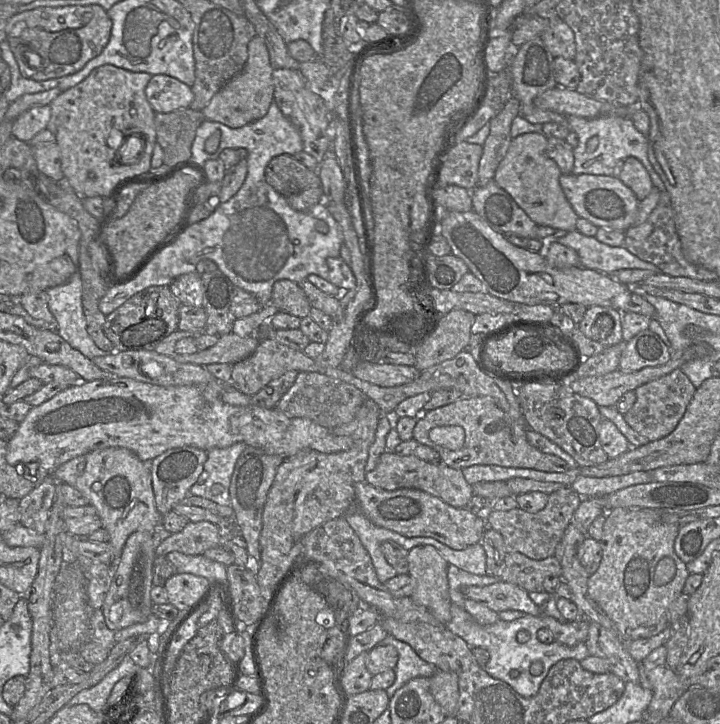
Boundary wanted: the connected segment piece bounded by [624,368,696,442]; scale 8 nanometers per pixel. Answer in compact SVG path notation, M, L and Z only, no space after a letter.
M678 368L656 380L635 389L636 401L624 414L625 421L637 433L650 441L666 437L677 427L690 404L696 388L684 372Z

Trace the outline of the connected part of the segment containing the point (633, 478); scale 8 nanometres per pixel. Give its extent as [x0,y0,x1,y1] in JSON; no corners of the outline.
[571,471,653,498]

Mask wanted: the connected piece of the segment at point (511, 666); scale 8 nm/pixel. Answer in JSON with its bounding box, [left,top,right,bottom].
[484,614,589,698]

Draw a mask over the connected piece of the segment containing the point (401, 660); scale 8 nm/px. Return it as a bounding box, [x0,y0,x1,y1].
[378,635,437,699]

